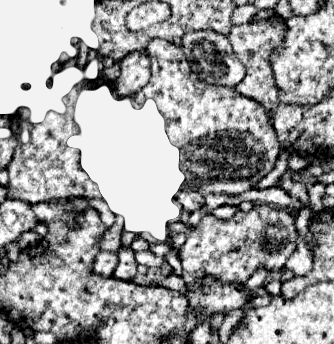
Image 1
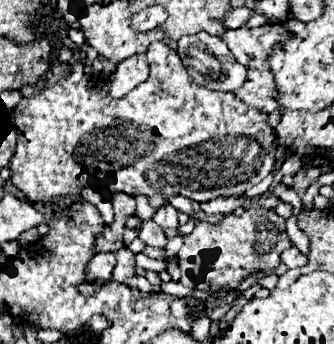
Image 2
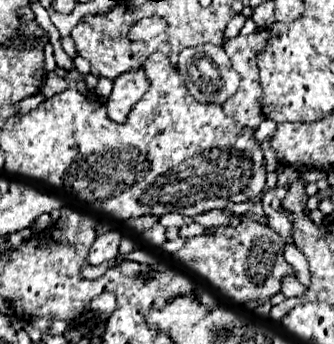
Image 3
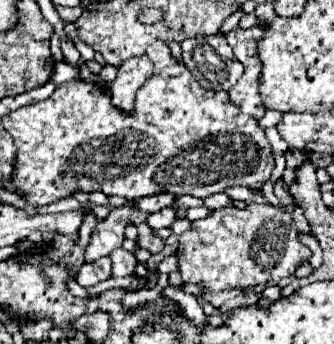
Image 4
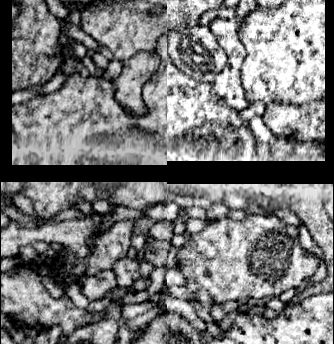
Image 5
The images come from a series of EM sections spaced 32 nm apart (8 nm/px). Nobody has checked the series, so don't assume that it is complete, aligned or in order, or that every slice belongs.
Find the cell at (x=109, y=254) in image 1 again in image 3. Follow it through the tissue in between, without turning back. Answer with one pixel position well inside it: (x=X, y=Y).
(x=106, y=247)

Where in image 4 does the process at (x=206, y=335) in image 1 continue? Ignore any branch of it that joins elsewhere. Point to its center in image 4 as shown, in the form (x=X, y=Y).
(x=191, y=307)

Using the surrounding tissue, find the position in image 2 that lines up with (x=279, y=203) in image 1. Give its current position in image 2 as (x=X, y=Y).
(x=271, y=205)

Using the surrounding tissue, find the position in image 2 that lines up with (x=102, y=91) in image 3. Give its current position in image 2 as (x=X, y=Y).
(x=105, y=74)

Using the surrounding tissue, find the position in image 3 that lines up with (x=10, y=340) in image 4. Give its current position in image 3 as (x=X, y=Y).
(x=14, y=335)

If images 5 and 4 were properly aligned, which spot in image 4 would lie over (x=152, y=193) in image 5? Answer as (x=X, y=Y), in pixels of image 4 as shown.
(x=146, y=186)

